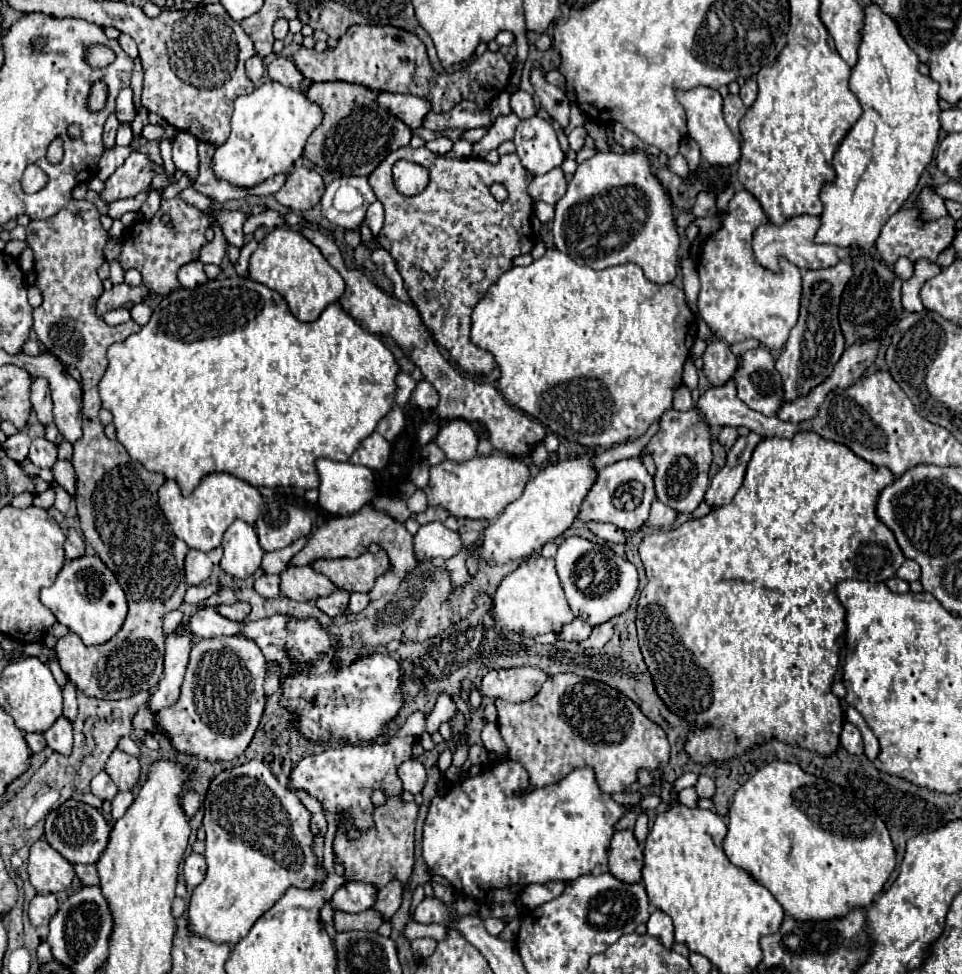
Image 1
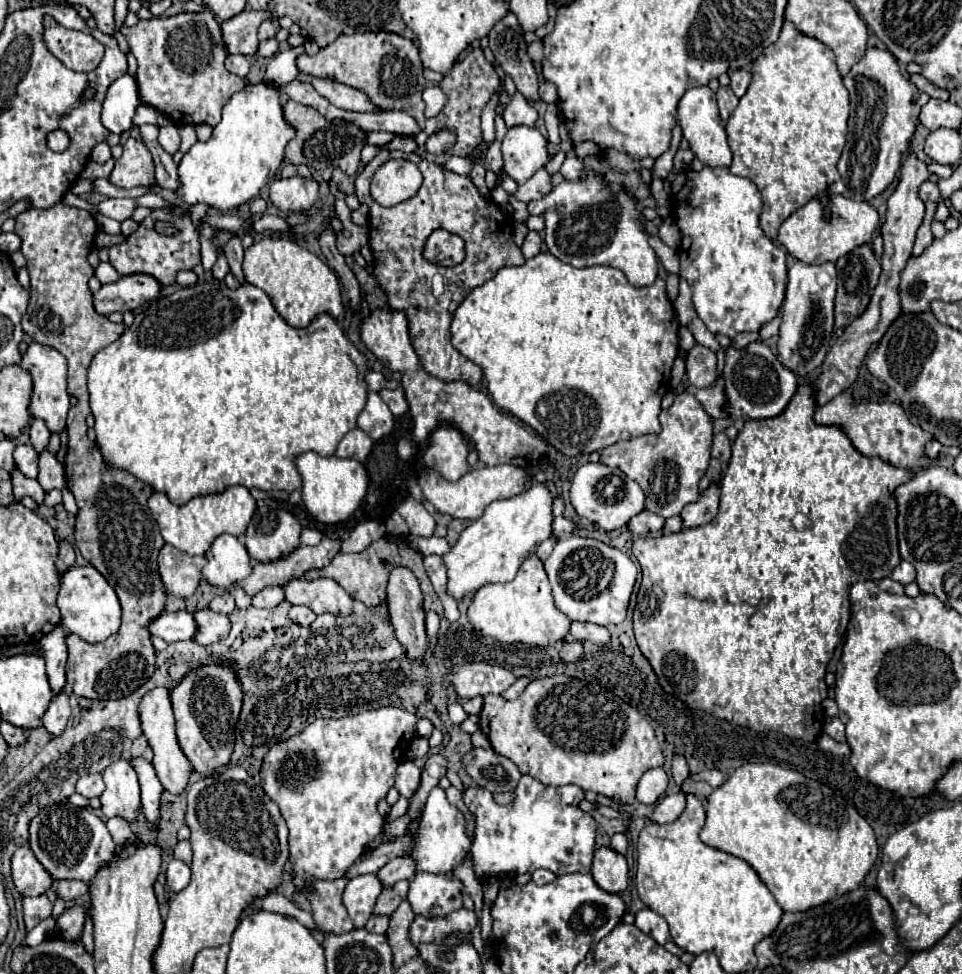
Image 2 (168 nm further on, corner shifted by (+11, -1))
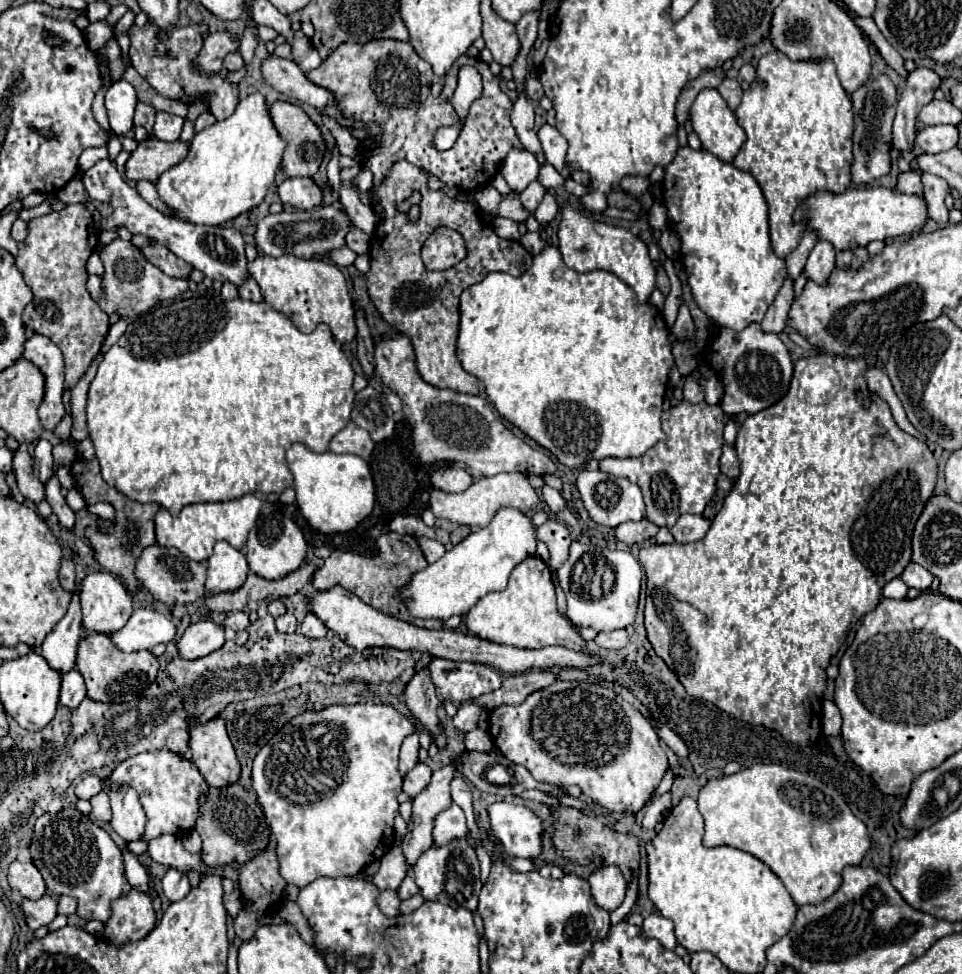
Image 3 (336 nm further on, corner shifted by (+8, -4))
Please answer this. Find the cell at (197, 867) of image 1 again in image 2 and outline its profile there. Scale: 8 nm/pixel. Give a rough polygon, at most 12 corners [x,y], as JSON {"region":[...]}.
{"region":[[183,860],[167,866],[167,886],[181,892],[191,880],[191,868]]}

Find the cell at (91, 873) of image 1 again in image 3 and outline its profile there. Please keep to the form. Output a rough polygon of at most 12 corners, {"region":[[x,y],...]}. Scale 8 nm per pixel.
{"region":[[62,895],[58,901],[58,915],[72,915],[76,899]]}

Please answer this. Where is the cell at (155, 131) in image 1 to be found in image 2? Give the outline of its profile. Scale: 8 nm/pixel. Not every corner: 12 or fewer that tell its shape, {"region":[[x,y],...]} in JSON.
{"region":[[123,74],[105,96],[101,122],[113,134],[133,130],[137,82]]}

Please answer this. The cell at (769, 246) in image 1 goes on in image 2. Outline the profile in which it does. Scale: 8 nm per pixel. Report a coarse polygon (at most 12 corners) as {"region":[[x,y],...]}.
{"region":[[819,198],[791,214],[777,242],[789,256],[835,262],[871,242],[879,224],[867,202]]}

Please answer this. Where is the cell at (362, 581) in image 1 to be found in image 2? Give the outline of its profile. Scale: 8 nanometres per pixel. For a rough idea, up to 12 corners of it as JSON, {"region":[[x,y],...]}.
{"region":[[383,536],[359,554],[337,554],[305,580],[331,578],[365,606],[385,600],[389,572],[419,578],[423,608],[443,616],[423,556]]}

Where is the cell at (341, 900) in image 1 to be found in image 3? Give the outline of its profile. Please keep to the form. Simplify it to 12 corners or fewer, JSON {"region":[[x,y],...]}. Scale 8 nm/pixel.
{"region":[[392,847],[372,877],[380,891],[398,889],[408,875],[402,849]]}

